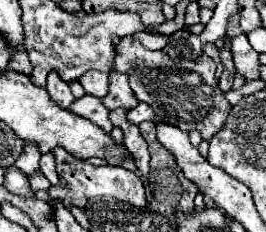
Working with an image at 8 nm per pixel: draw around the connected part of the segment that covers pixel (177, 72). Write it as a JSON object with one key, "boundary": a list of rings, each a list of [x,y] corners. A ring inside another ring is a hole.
{"boundary":[[[126,37],[118,43],[114,69],[130,75],[130,87],[136,99],[152,105],[156,111],[156,121],[176,125],[182,131],[198,129],[206,141],[224,125],[230,113],[230,105],[214,81],[216,63],[208,55],[202,55],[196,61],[172,61],[166,53],[150,51]]]}

